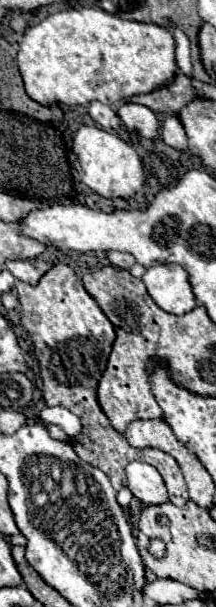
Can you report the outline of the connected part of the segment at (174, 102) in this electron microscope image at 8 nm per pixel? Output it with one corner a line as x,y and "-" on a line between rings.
180,73
172,85
162,87
154,93
148,95
136,95
130,97
128,101
146,105
148,109
152,109
154,113
166,113
166,115
178,115
180,109
184,109
184,105
188,105
190,101
194,101
198,97
198,89
192,85
192,79
184,73

